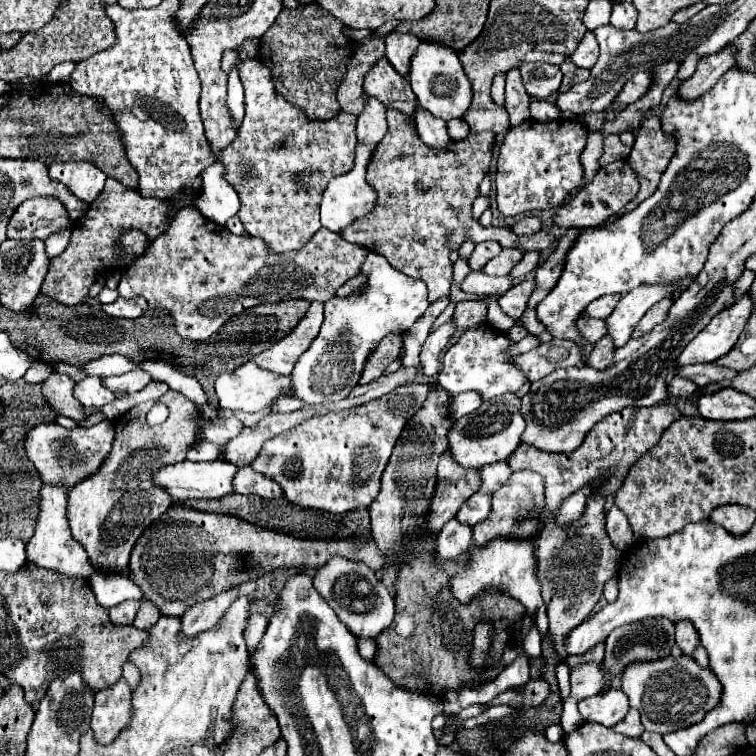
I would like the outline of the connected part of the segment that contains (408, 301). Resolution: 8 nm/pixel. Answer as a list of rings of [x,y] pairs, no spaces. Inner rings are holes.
[[[369,251],[365,259],[367,289],[361,295],[329,299],[325,321],[313,345],[299,357],[291,373],[291,395],[305,405],[329,405],[343,401],[359,381],[365,359],[387,333],[405,333],[429,307],[427,287],[393,269],[380,254]]]

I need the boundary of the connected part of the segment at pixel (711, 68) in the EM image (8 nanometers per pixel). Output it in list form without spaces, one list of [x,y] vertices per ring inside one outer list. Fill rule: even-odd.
[[[725,47],[721,53],[715,53],[713,57],[701,57],[697,71],[693,73],[693,77],[689,77],[687,81],[683,81],[677,89],[677,95],[683,101],[693,101],[699,99],[701,95],[705,95],[723,73],[727,73],[731,67],[735,65],[735,57],[733,57],[733,49]]]

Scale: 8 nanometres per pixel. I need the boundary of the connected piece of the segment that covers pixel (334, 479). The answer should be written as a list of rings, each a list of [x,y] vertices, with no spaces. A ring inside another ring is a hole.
[[[407,383],[385,397],[353,409],[309,417],[297,429],[271,437],[251,467],[277,481],[283,495],[299,507],[319,509],[333,515],[369,507],[381,489],[381,473],[391,457],[407,419],[419,409],[429,393],[427,383]]]

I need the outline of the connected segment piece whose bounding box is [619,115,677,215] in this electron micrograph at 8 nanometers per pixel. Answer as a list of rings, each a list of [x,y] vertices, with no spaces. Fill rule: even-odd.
[[[651,115],[641,121],[641,127],[633,143],[633,151],[629,155],[629,165],[639,173],[641,189],[637,193],[637,199],[633,199],[619,215],[631,211],[653,191],[657,191],[659,179],[675,153],[675,143],[677,139],[673,139],[669,133],[661,129],[661,117]]]

